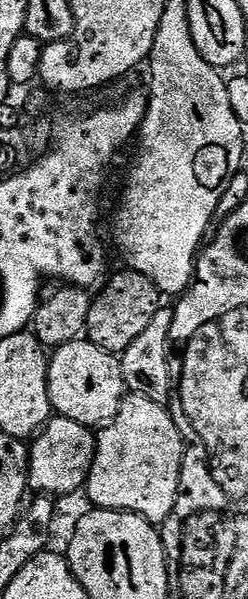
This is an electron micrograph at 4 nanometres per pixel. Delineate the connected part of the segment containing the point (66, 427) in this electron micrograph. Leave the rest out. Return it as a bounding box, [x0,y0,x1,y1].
[27,416,96,496]

